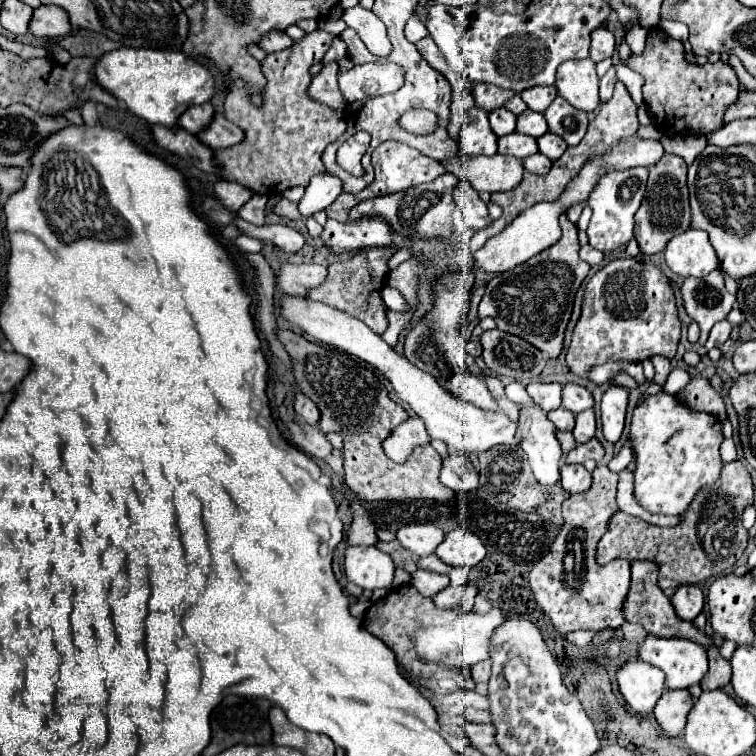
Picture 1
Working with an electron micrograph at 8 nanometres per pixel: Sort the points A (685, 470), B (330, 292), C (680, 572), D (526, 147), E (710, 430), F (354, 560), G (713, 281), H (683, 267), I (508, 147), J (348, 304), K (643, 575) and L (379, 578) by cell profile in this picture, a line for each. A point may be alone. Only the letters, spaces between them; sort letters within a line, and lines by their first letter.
A E
B J
C
D I
F L
G
H
K

